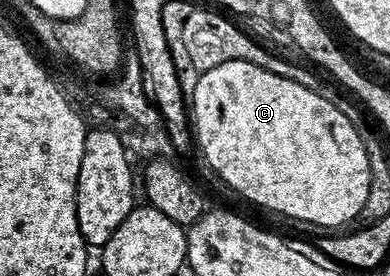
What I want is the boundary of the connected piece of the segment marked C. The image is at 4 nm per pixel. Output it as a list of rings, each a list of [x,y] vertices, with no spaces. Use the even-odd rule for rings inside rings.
[[[224,62],[224,66],[216,66],[216,70],[208,70],[199,75],[196,90],[192,97],[192,132],[196,137],[196,144],[202,147],[202,156],[210,163],[210,168],[231,188],[239,192],[246,200],[267,208],[270,212],[279,212],[282,216],[291,216],[294,220],[303,220],[306,224],[319,224],[322,230],[338,230],[341,224],[357,221],[358,211],[364,206],[370,189],[370,163],[368,154],[364,150],[364,142],[354,128],[353,122],[344,118],[340,110],[328,98],[320,98],[312,90],[300,86],[300,82],[280,78],[280,74],[272,74],[267,68],[256,66],[252,62]]]

